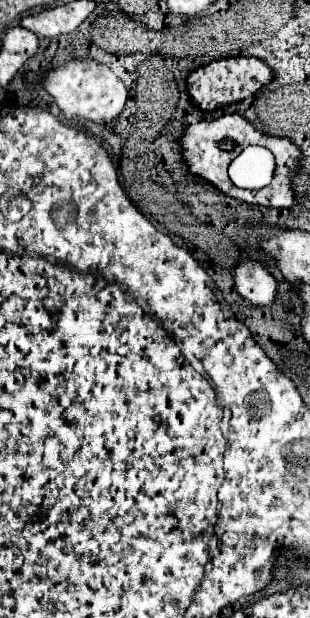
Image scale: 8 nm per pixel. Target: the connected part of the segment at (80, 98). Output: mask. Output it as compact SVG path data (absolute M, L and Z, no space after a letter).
M71 61L69 65L55 69L45 75L43 81L47 93L55 99L65 117L73 123L103 123L113 125L121 115L127 99L127 91L123 83L115 77L115 73L107 65L97 65L93 61Z

